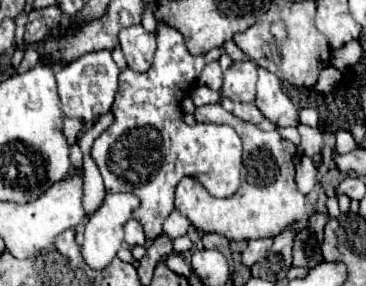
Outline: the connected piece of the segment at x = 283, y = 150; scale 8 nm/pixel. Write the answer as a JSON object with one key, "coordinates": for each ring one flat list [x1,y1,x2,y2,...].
{"coordinates":[[207,104,195,108,195,120,203,124,229,124,243,140,243,168,245,180,229,198,211,196,195,178,185,176,175,190,175,208,189,218,199,232,223,234,229,240,253,240,277,236,285,226,299,222,307,212,307,198,297,190,293,154,297,148,275,130,261,130,251,122,227,112,221,104]]}

